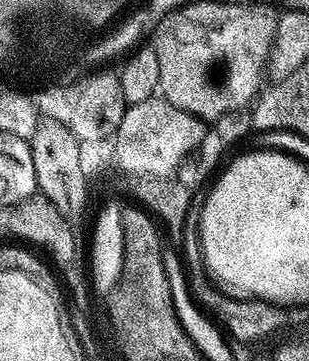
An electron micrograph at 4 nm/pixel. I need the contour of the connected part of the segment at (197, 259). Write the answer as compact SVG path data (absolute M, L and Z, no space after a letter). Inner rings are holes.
M194 193L189 199L185 225L179 231L180 237L185 237L183 269L187 275L189 292L193 295L197 305L208 311L220 323L226 335L237 334L239 338L257 338L257 335L273 330L274 326L277 326L277 322L281 322L281 314L278 313L281 306L271 302L254 300L249 296L234 296L222 289L220 285L215 284L205 265L205 254L201 250L201 209L204 206L205 194ZM224 292L230 295L224 294ZM232 296L237 298L232 298Z

